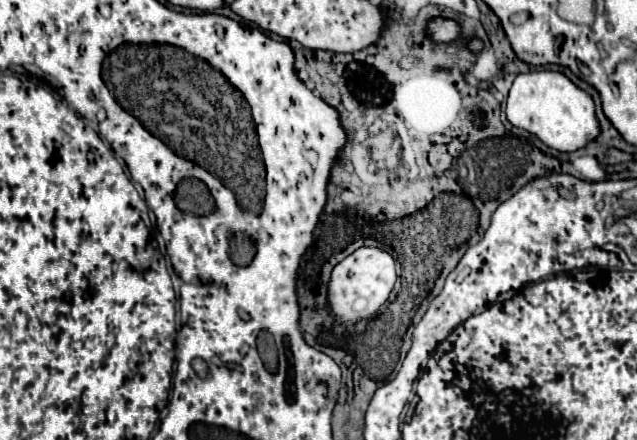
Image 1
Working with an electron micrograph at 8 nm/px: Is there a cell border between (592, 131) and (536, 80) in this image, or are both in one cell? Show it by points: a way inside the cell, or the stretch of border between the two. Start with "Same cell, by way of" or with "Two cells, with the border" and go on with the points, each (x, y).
Same cell, by way of (580, 118)

